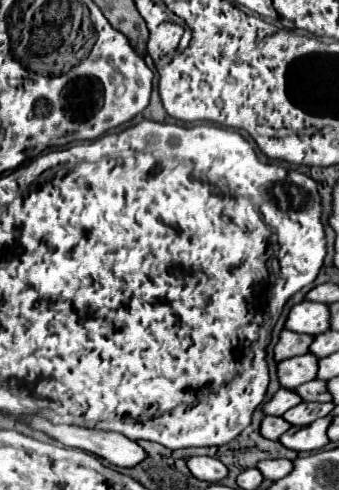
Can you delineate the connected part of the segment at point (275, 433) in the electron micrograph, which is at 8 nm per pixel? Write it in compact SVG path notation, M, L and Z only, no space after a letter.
M264 416L260 432L264 438L268 440L278 440L286 430L290 428L290 424L286 424L284 418L276 418L276 416Z

